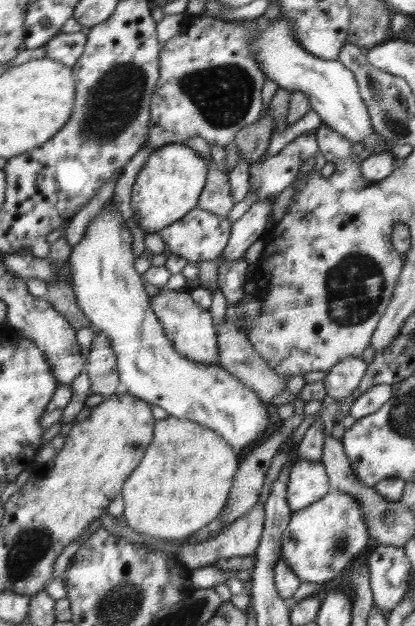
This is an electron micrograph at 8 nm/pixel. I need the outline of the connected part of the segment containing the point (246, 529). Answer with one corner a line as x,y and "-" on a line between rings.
255,504
243,518
233,522
225,530
217,531
215,535
211,535
205,541
197,541
197,543
181,542
179,552
175,555
175,559
181,562
183,566
190,569
203,568
216,564
219,558
233,558
234,556
254,555
257,552
260,538
265,526
265,510
262,504

